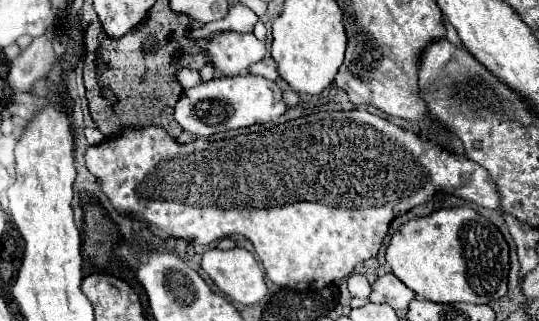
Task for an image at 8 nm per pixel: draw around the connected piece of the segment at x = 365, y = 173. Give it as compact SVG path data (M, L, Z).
M355 108L355 110L349 110L349 112L317 112L317 114L301 116L297 120L285 122L285 124L277 124L277 126L267 128L267 130L259 130L259 132L253 132L253 134L241 134L241 136L225 138L225 140L217 140L217 142L211 142L209 138L197 138L195 142L189 142L189 144L177 144L159 126L149 126L149 128L141 128L141 130L123 130L121 134L117 134L111 140L105 140L97 146L91 146L85 154L85 158L87 158L89 172L97 176L103 192L107 194L111 204L121 214L135 216L135 218L147 222L149 228L163 238L175 236L175 238L195 242L195 244L201 244L201 246L213 244L215 240L221 240L221 238L231 236L231 234L243 234L247 240L251 240L255 254L257 254L259 262L263 264L269 280L273 284L293 288L293 290L325 288L327 284L331 284L335 280L347 278L357 264L377 256L381 242L385 240L385 236L389 232L389 224L395 216L401 216L401 214L409 212L411 208L433 200L441 192L471 200L479 206L485 206L485 208L491 208L491 210L497 210L497 212L503 214L497 186L493 184L493 180L489 180L489 172L485 172L485 168L481 168L477 162L469 160L465 154L451 154L451 152L443 150L441 146L437 146L433 140L425 140L419 134L405 130L405 128L399 128L393 122L383 120L383 118L371 114L363 108Z

